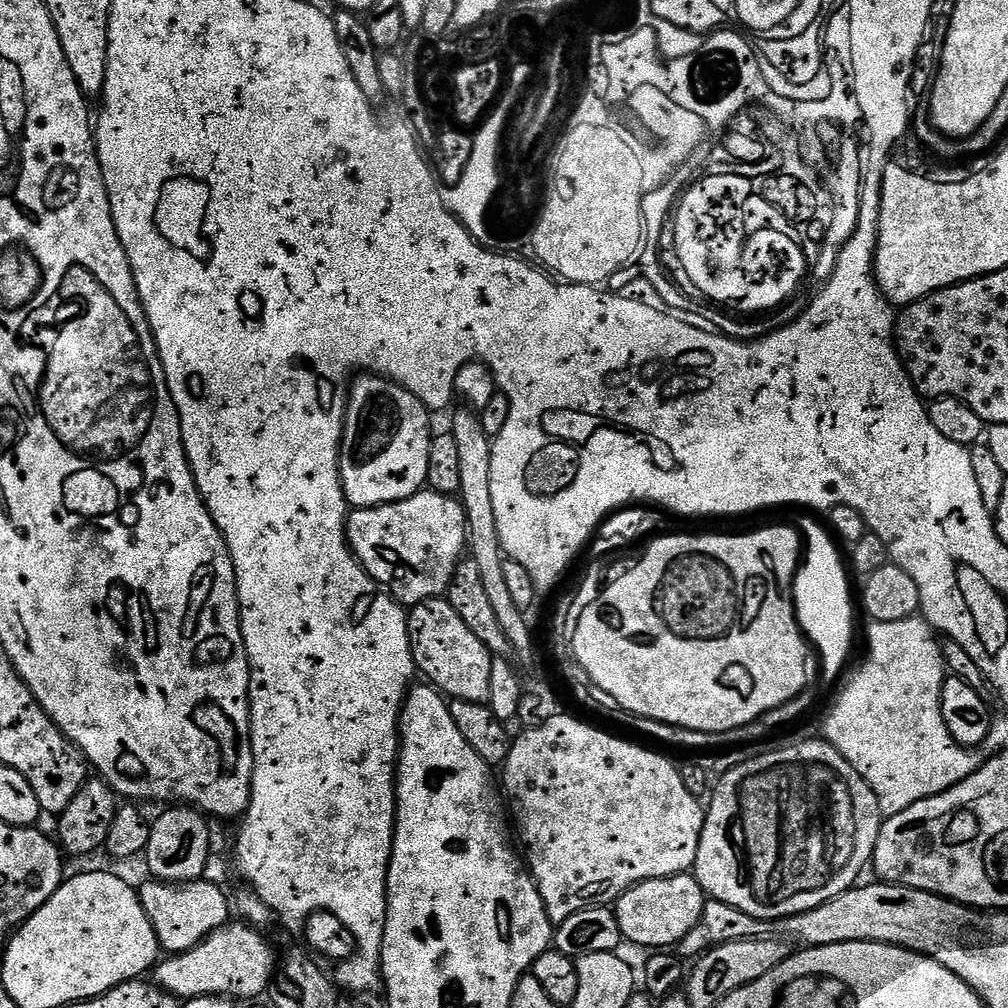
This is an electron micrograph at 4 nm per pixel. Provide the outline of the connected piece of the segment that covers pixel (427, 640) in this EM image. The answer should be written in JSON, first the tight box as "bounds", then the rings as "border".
{"bounds":[408,598,494,704],"border":[[[444,598],[423,600],[421,604],[411,605],[408,612],[408,631],[412,633],[412,660],[416,663],[416,671],[433,688],[452,700],[465,700],[487,704],[490,698],[490,666],[494,659],[491,652],[478,642],[478,637],[466,627],[466,622],[454,610],[454,606]]]}

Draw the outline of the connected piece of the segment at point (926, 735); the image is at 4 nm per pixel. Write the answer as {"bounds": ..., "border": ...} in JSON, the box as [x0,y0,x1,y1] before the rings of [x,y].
{"bounds":[823,618,982,817],"border":[[[921,618],[899,620],[893,624],[869,623],[868,657],[860,668],[860,673],[840,692],[840,697],[832,704],[828,717],[824,720],[823,739],[833,744],[854,766],[857,774],[874,790],[878,798],[881,817],[902,814],[914,802],[922,802],[931,796],[950,790],[962,782],[982,760],[975,751],[963,748],[946,730],[946,722],[940,709],[940,687],[946,679],[944,653],[941,641],[936,641],[932,628]]]}

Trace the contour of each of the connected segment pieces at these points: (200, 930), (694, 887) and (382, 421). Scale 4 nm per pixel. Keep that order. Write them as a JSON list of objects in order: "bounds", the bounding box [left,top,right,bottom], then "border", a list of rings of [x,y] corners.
[{"bounds":[138,878,229,953],"border":[[[148,878],[144,885],[139,885],[138,891],[142,910],[146,910],[146,918],[150,918],[150,926],[154,926],[154,934],[165,953],[189,952],[229,923],[229,893],[203,878],[191,880],[188,884],[166,884],[163,880]]]},{"bounds":[614,874,706,950],"border":[[[681,874],[667,876],[661,880],[647,880],[634,885],[630,891],[620,895],[620,899],[614,905],[614,911],[618,918],[621,937],[627,943],[629,940],[630,943],[637,944],[640,948],[648,948],[647,950],[668,950],[679,945],[680,940],[686,938],[686,934],[690,934],[690,930],[694,930],[694,926],[698,926],[704,913],[705,903],[706,894],[696,881],[695,875]]]},{"bounds":[340,374,434,509],"border":[[[360,374],[351,381],[348,407],[344,409],[344,437],[340,440],[340,481],[353,509],[393,504],[410,498],[427,485],[426,466],[430,466],[430,442],[434,435],[433,429],[428,429],[428,416],[429,409],[402,384],[375,374]]]}]

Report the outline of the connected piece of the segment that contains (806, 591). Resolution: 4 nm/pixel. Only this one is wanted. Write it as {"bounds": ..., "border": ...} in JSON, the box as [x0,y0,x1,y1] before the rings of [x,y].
{"bounds":[788,523,852,680],"border":[[[797,523],[792,526],[792,536],[796,536],[797,560],[793,560],[793,572],[788,580],[788,600],[798,606],[798,614],[802,616],[802,647],[814,662],[814,670],[820,670],[823,679],[832,680],[843,670],[848,651],[852,648],[852,596],[848,593],[849,573],[845,561],[844,564],[840,561],[840,552],[832,545],[833,537],[825,532],[816,524]]]}

